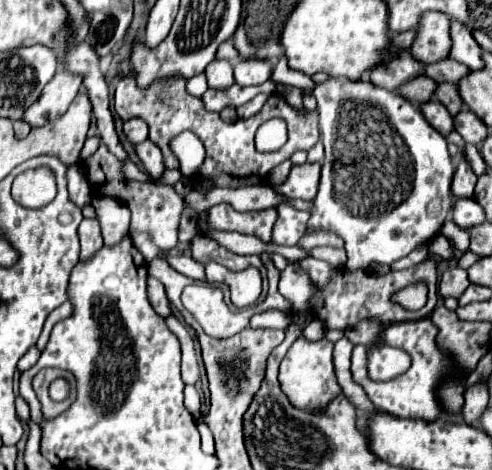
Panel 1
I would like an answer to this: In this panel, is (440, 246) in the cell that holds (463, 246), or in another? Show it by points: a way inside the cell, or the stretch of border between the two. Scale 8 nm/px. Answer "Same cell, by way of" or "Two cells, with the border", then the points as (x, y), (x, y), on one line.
Two cells, with the border (441, 233), (443, 236), (446, 236), (451, 241), (455, 253)

